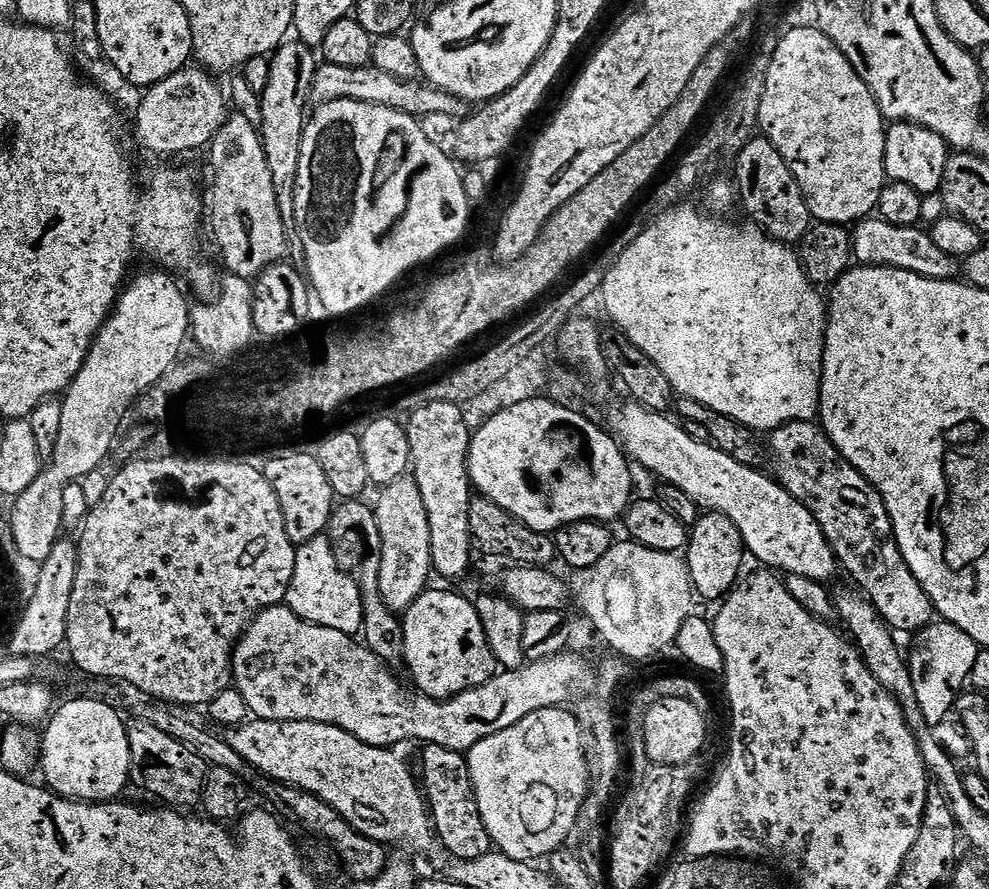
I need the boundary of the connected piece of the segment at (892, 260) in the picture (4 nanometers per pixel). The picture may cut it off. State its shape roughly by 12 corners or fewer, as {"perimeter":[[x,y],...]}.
{"perimeter":[[861,221],[863,263],[955,281],[961,261],[923,227]]}

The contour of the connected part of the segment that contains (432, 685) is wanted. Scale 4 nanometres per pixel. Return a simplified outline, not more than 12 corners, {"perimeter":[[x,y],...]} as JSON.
{"perimeter":[[425,589],[401,621],[423,695],[455,695],[498,663],[475,605]]}

